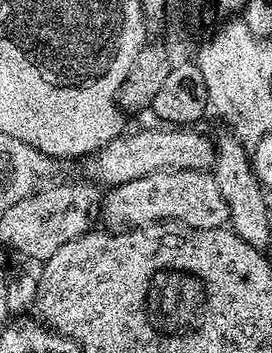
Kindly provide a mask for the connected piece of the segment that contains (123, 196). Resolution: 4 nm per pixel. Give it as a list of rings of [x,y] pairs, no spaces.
[[[155,171],[107,190],[102,197],[103,226],[108,229],[178,223],[194,229],[214,229],[228,223],[228,206],[208,171]]]

